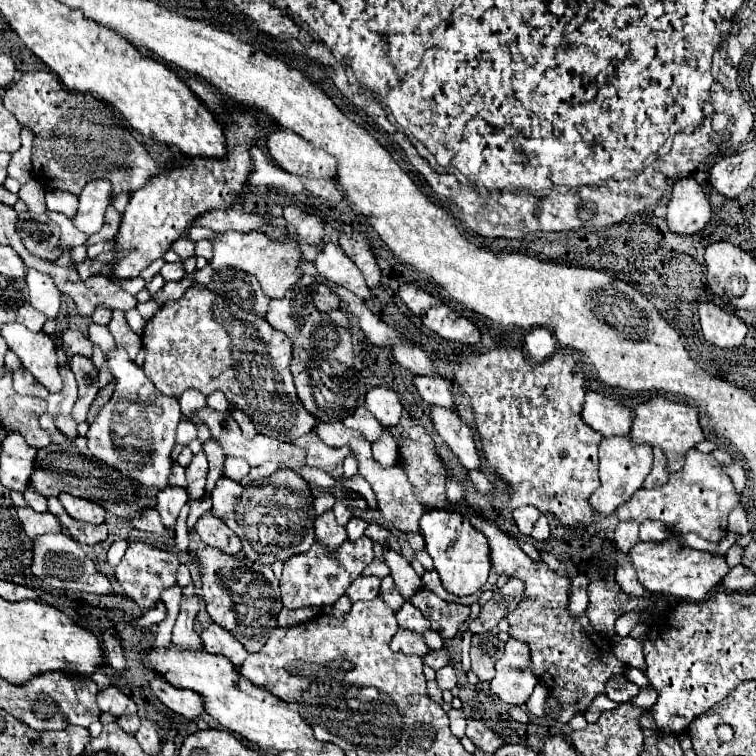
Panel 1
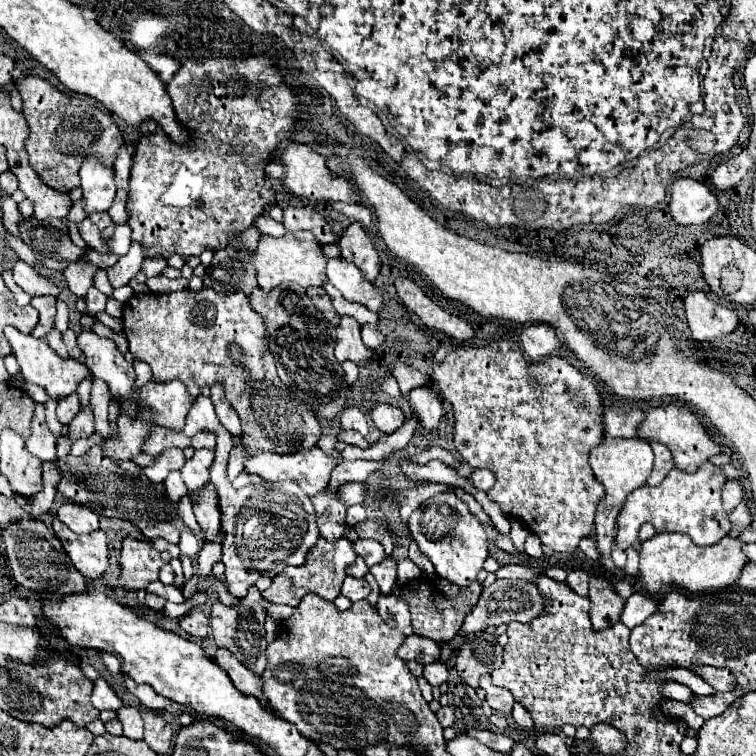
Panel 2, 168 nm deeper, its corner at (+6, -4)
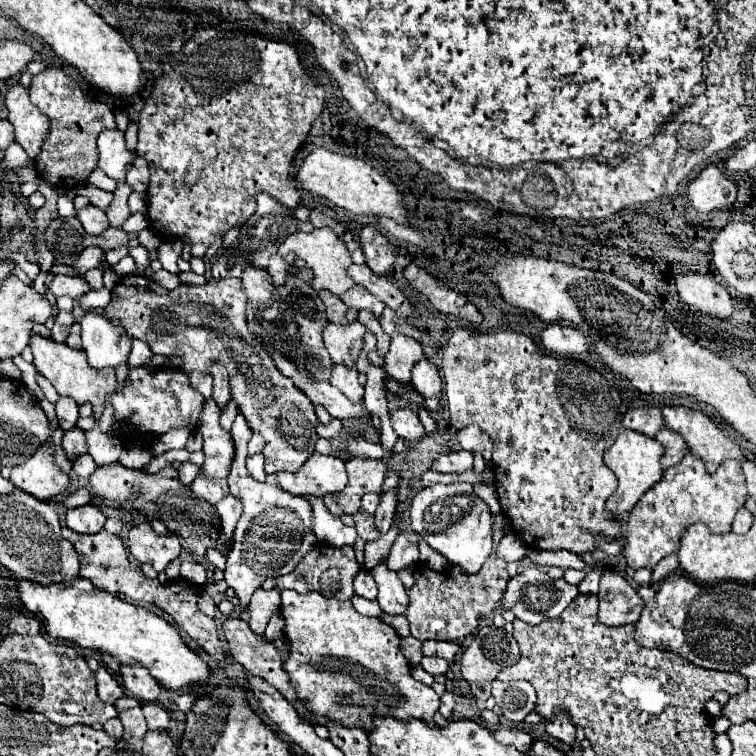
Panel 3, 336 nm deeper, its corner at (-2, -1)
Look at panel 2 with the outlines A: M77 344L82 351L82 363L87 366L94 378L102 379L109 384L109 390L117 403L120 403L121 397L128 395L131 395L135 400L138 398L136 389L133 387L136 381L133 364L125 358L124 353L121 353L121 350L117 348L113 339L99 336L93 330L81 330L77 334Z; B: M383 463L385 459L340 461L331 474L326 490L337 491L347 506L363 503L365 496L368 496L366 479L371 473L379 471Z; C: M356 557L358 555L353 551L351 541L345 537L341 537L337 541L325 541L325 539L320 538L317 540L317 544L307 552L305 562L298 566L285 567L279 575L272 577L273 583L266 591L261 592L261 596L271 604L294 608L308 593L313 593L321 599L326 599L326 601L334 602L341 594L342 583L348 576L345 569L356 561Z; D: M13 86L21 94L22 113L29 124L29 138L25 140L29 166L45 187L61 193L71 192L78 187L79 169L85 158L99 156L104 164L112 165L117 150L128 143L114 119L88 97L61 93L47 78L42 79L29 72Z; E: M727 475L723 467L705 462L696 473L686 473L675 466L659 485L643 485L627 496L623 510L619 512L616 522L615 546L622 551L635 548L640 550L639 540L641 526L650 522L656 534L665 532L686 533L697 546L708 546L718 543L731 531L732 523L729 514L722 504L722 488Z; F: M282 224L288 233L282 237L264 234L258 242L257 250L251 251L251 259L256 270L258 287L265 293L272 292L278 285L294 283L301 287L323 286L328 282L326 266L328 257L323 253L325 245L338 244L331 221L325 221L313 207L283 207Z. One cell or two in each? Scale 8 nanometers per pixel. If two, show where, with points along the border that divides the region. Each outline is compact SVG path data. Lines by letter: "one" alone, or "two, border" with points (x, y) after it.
A: one
B: two, border (364, 482), (349, 481), (342, 484), (336, 490)
C: one
D: one
E: one
F: two, border (288, 231), (308, 230), (322, 247)

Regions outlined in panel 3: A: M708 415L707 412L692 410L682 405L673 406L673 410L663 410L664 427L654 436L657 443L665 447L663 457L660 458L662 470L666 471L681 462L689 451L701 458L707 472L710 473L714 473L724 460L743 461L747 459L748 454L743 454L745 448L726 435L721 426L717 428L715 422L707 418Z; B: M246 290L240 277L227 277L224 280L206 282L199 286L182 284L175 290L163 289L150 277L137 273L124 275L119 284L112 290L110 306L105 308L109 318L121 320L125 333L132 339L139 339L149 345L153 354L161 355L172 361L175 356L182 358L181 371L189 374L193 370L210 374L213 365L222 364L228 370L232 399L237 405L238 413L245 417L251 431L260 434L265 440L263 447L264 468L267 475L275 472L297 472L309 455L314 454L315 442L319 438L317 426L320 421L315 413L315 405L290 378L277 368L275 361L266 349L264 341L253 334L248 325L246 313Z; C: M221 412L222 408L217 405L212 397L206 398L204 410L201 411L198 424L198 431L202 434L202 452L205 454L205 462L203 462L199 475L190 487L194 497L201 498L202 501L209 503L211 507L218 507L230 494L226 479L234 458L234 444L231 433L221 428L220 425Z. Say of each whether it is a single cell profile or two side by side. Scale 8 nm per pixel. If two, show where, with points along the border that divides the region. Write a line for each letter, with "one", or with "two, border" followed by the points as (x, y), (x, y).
A: two, border (664, 427), (669, 427), (676, 432), (690, 450)
B: one
C: two, border (200, 470), (206, 476), (225, 479)

